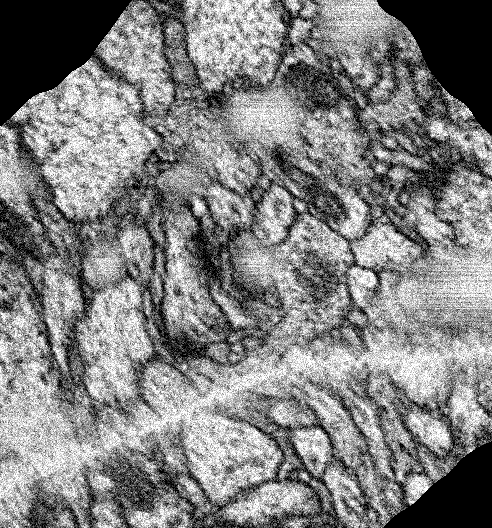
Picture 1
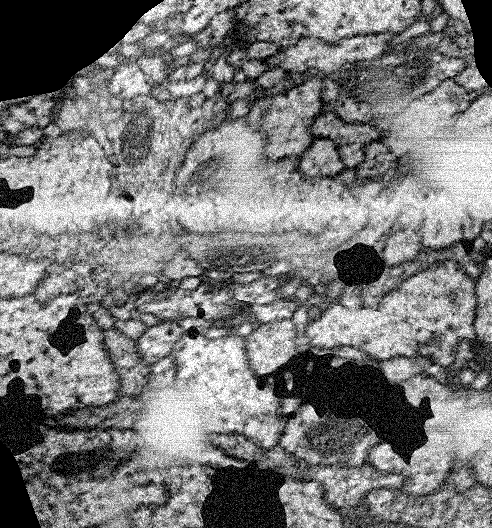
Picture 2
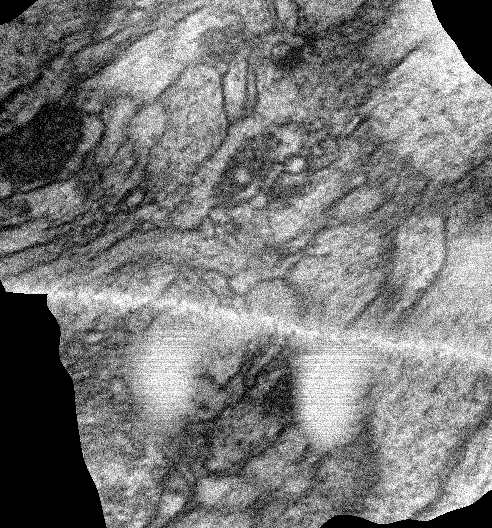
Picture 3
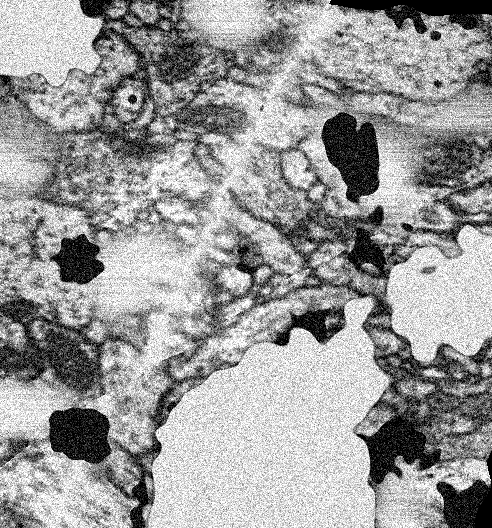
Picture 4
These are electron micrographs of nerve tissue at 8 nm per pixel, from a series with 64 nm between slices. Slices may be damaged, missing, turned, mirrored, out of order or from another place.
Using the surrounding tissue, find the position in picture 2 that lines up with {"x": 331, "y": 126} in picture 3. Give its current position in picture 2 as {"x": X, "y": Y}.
{"x": 101, "y": 284}

